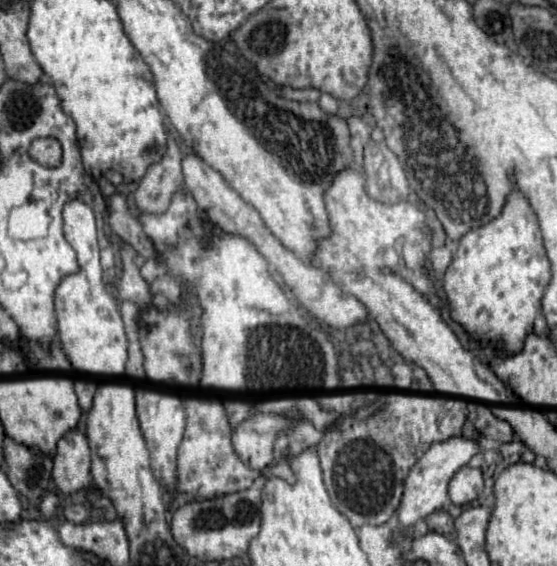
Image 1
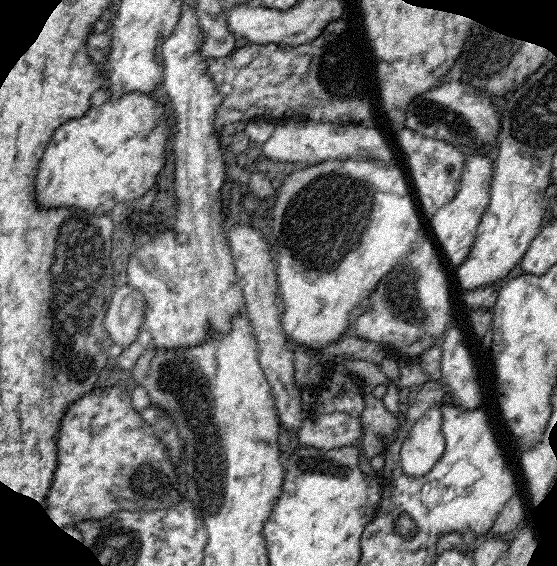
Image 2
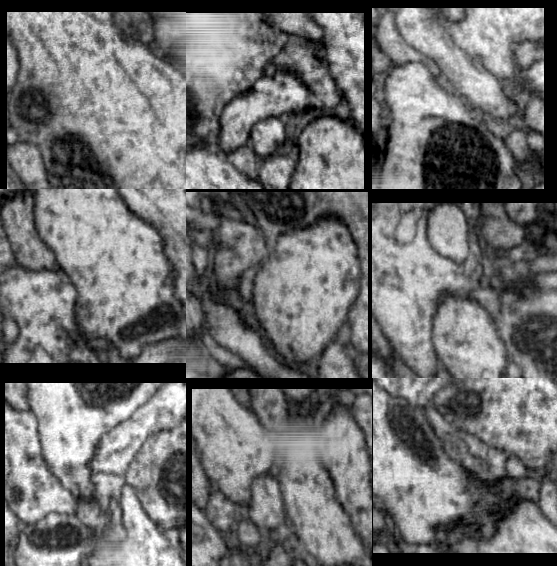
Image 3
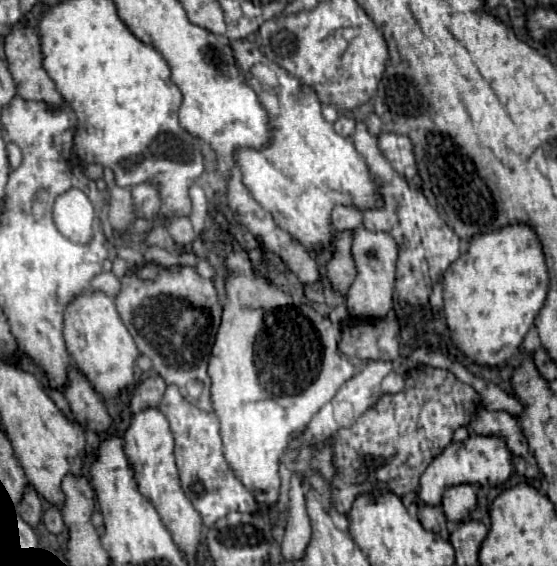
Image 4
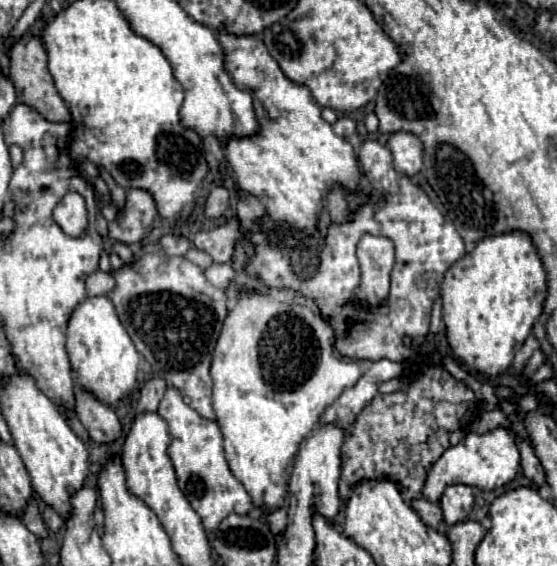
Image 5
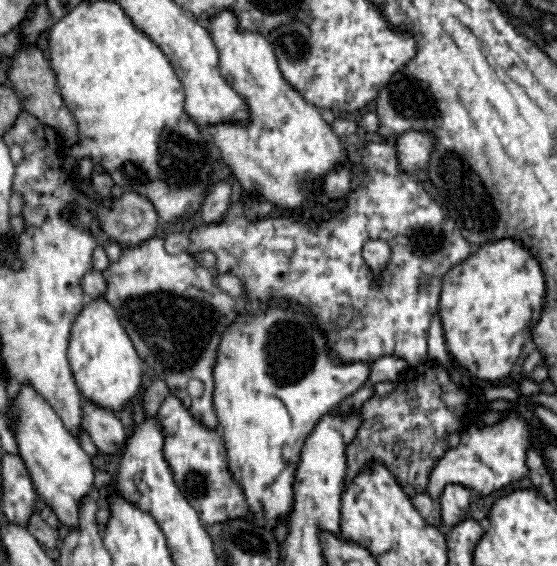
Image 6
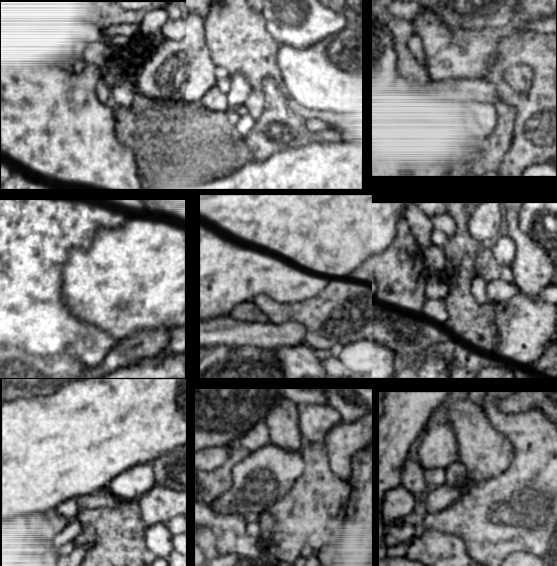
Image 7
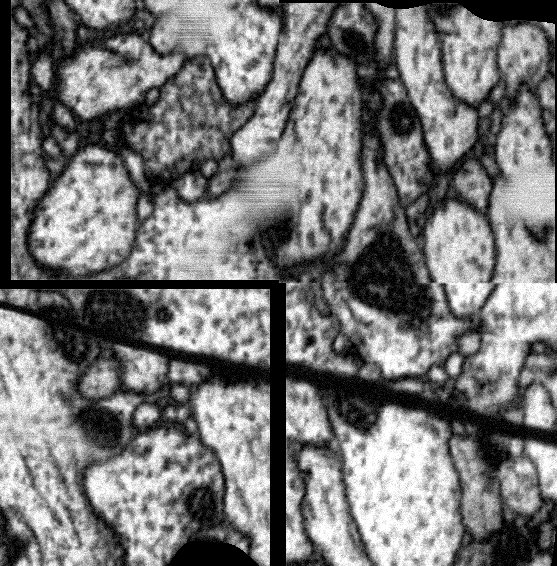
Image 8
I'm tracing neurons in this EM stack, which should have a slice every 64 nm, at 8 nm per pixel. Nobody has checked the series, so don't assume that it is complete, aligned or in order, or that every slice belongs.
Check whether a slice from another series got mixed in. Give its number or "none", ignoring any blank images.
7

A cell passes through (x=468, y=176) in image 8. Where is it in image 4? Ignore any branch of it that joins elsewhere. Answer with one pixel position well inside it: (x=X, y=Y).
(x=87, y=409)

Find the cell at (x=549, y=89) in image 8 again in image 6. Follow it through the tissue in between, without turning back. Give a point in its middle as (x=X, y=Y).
(x=48, y=538)

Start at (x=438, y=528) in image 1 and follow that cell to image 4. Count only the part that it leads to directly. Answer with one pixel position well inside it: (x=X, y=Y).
(x=433, y=519)

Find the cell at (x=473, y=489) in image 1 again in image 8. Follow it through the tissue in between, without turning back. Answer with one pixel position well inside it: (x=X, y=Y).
(x=164, y=36)

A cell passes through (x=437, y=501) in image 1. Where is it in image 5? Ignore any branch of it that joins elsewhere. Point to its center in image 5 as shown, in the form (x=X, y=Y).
(x=488, y=461)

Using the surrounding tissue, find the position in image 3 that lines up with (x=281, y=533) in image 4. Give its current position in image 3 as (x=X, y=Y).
(x=100, y=538)

